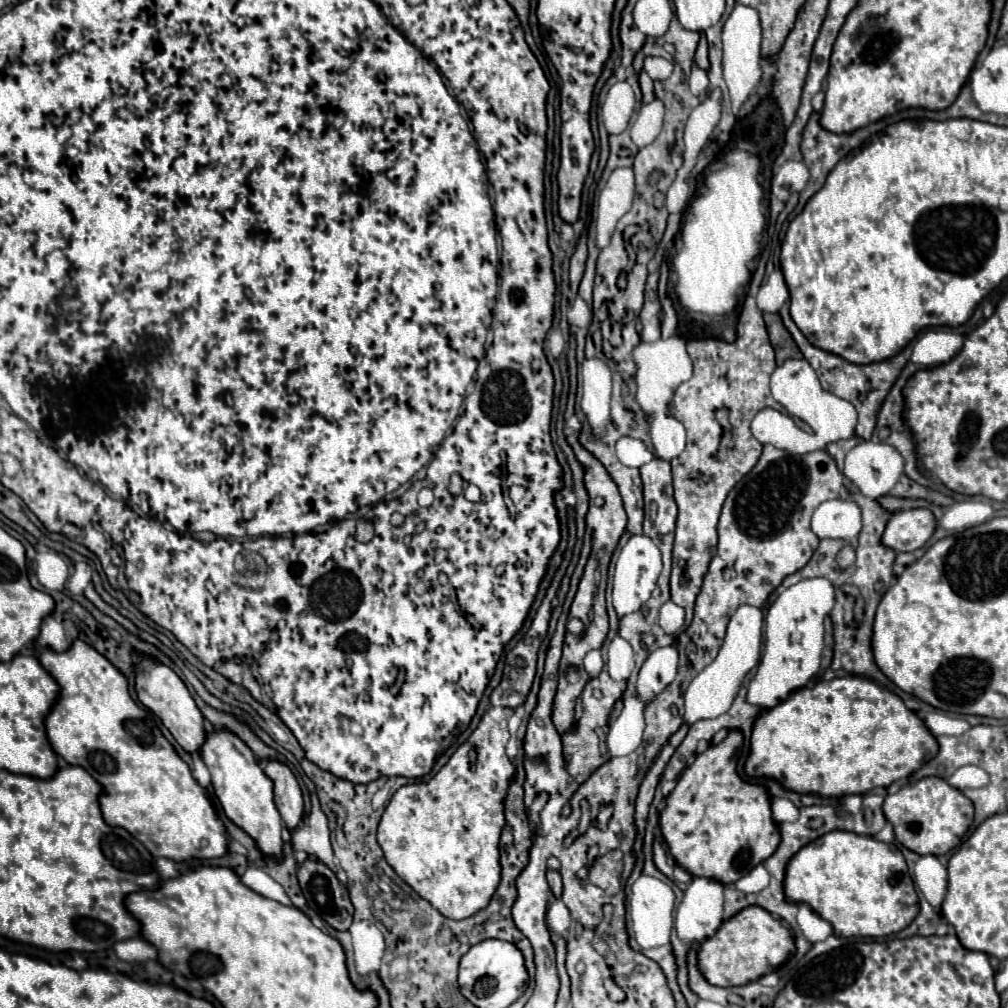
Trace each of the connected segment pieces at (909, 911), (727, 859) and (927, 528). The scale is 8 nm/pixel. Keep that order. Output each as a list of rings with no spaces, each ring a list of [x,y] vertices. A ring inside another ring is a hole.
[[[831,831],[801,847],[785,867],[783,887],[789,903],[805,903],[815,909],[833,925],[833,935],[837,937],[885,937],[905,929],[919,911],[915,885],[901,851],[891,843],[849,831]]]
[[[733,731],[719,745],[711,745],[707,751],[699,753],[677,779],[677,787],[665,799],[665,809],[659,813],[659,829],[667,843],[669,855],[693,877],[709,877],[723,885],[739,881],[755,865],[771,857],[781,841],[777,825],[771,819],[771,805],[765,789],[759,785],[749,785],[737,775],[735,751],[741,747],[741,743],[741,733]]]
[[[911,509],[891,515],[881,535],[881,543],[893,551],[915,551],[927,543],[935,531],[935,519],[929,509]]]

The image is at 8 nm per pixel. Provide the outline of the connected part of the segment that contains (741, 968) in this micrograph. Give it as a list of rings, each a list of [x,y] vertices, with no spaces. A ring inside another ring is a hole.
[[[753,905],[735,913],[731,919],[723,921],[717,933],[705,939],[697,951],[697,965],[703,977],[717,987],[745,985],[757,981],[761,975],[771,973],[795,951],[793,937],[789,929],[771,917],[765,909]]]

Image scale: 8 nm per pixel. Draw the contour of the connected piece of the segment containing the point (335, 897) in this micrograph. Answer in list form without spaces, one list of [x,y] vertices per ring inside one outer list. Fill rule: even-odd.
[[[305,859],[299,865],[297,875],[309,907],[315,909],[333,929],[347,931],[353,917],[353,905],[347,889],[341,887],[335,873],[327,865],[321,865],[321,861]]]

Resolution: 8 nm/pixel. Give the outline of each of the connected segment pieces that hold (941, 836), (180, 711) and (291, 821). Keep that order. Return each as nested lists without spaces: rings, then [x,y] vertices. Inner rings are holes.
[[[925,777],[913,785],[905,785],[895,795],[887,795],[883,813],[893,825],[895,839],[917,855],[945,855],[955,849],[973,821],[973,805],[969,799],[939,777]]]
[[[141,657],[139,665],[137,665],[137,679],[135,679],[135,687],[137,687],[137,697],[139,701],[151,709],[159,721],[169,729],[169,733],[173,735],[173,739],[189,753],[199,753],[203,743],[207,741],[207,731],[205,731],[205,719],[199,711],[199,707],[195,705],[189,689],[185,687],[185,683],[165,665],[155,663],[153,659]]]
[[[269,761],[265,767],[265,775],[273,781],[275,805],[283,817],[283,823],[289,831],[293,831],[303,817],[303,797],[297,785],[297,779],[283,763]]]

